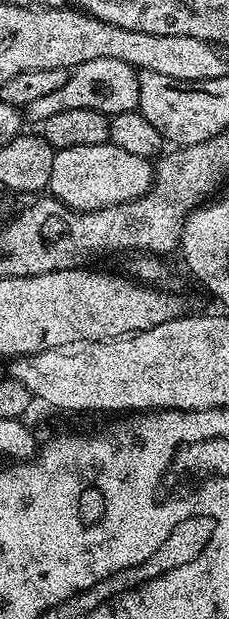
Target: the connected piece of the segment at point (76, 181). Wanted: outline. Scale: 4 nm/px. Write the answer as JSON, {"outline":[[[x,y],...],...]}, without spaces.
{"outline":[[[113,143],[74,145],[57,150],[47,190],[51,198],[62,200],[76,211],[97,211],[142,197],[152,187],[153,174],[153,160],[125,153]]]}

